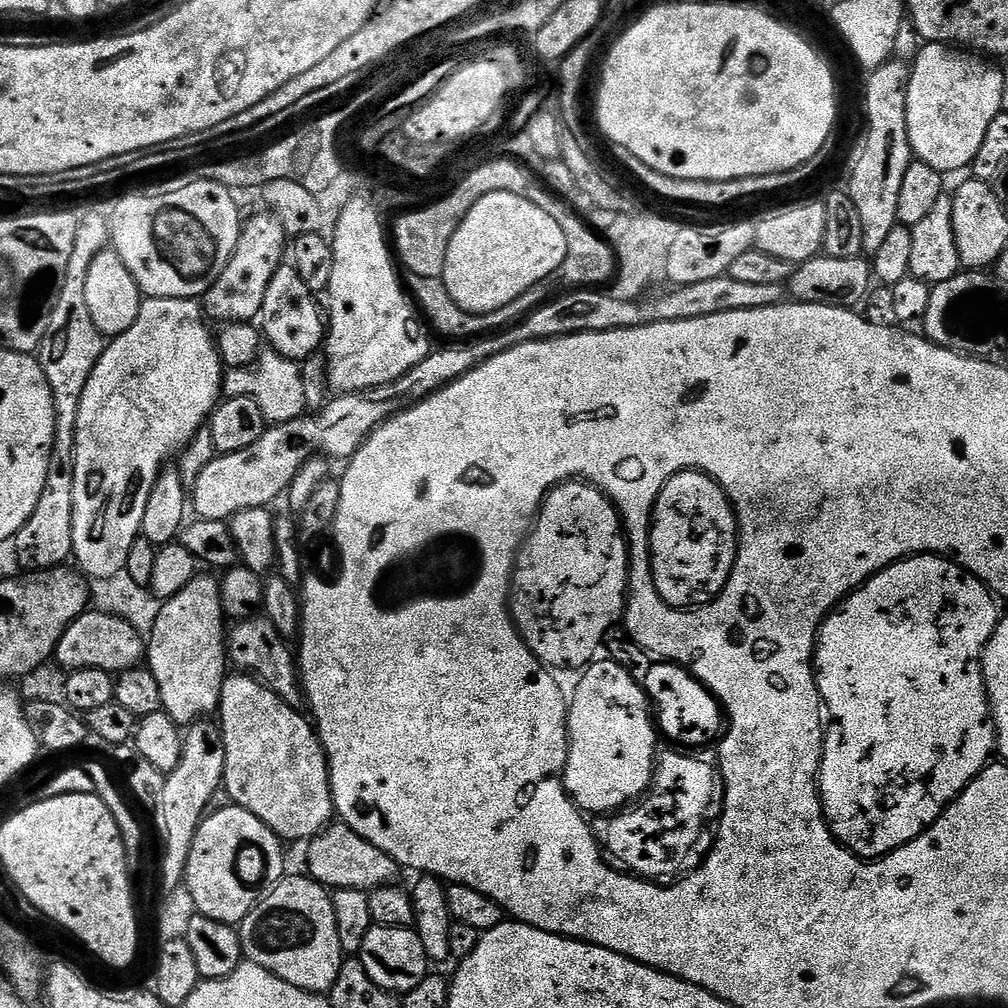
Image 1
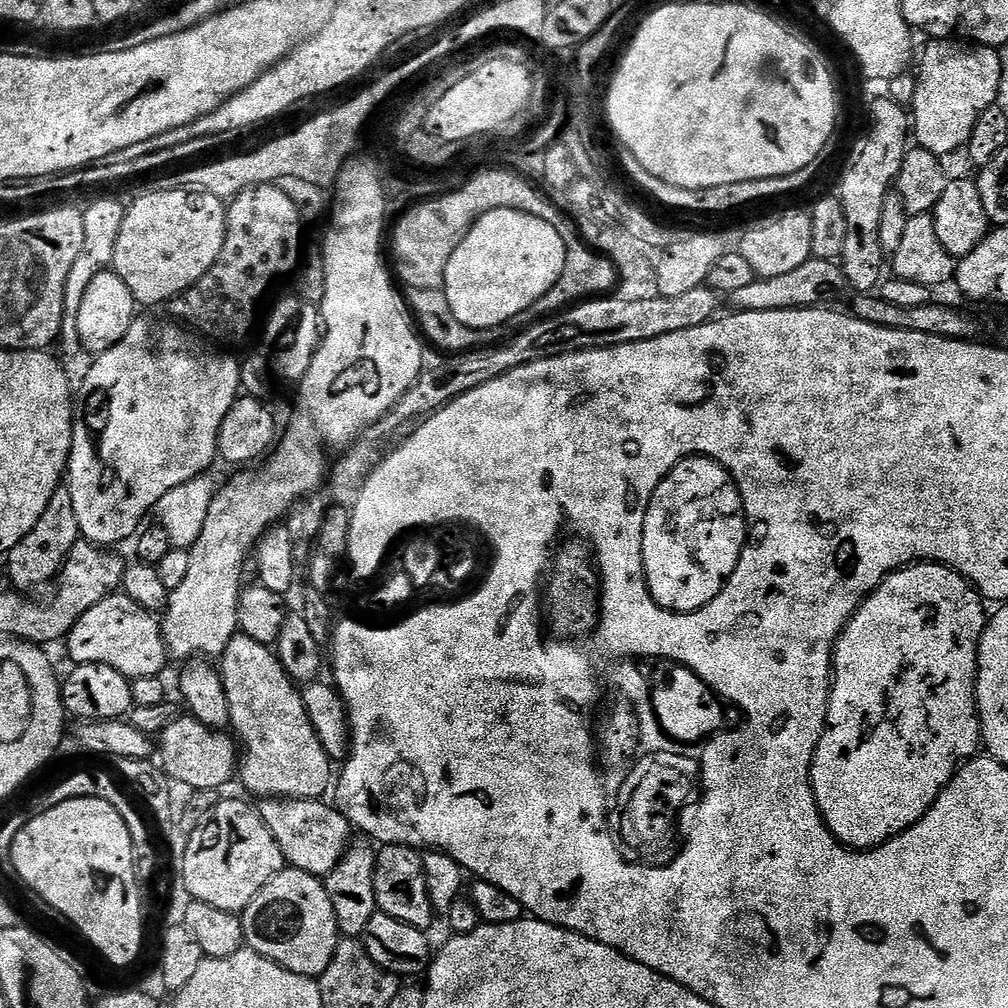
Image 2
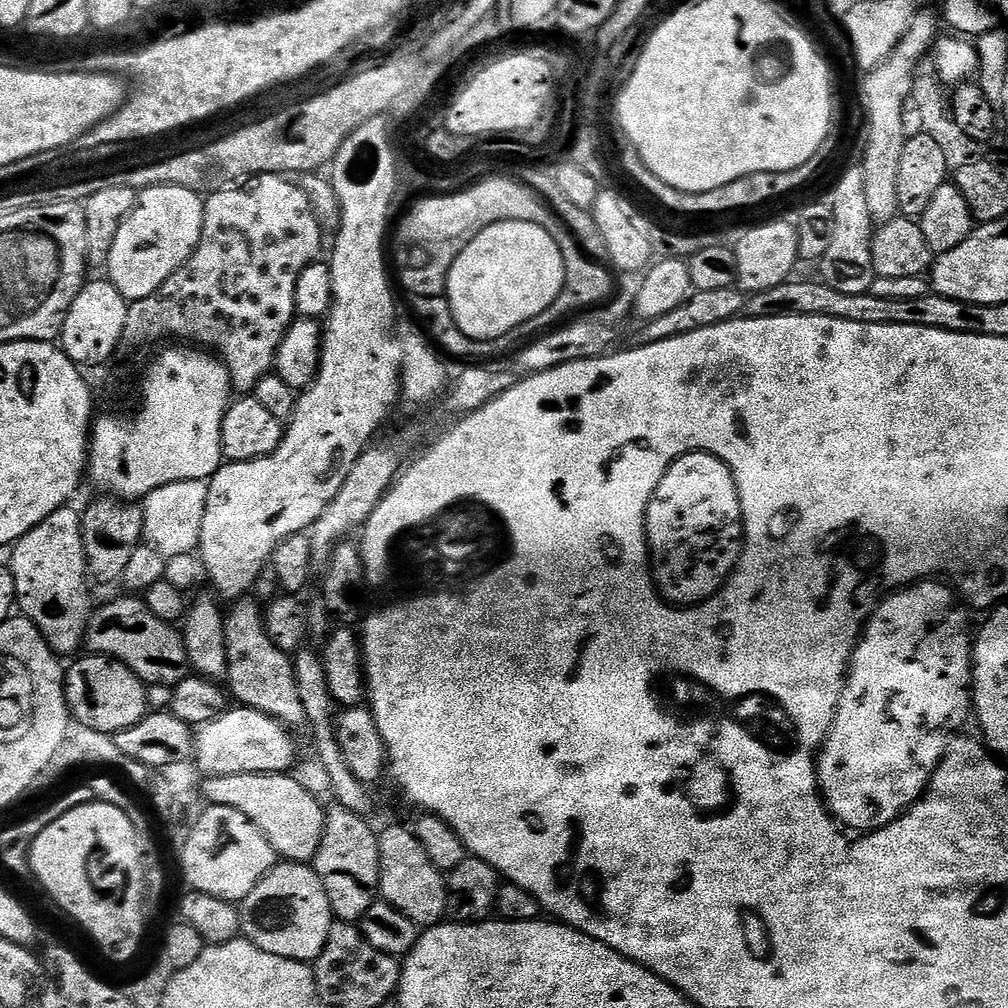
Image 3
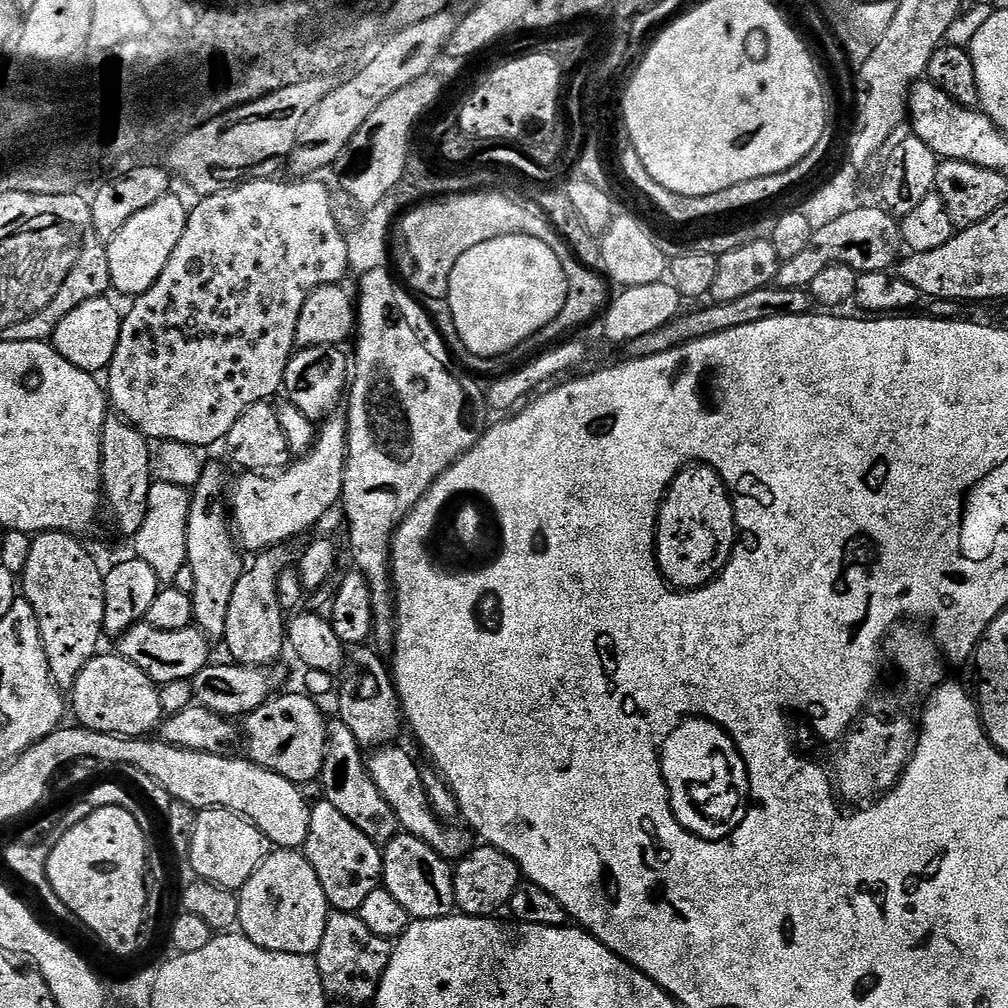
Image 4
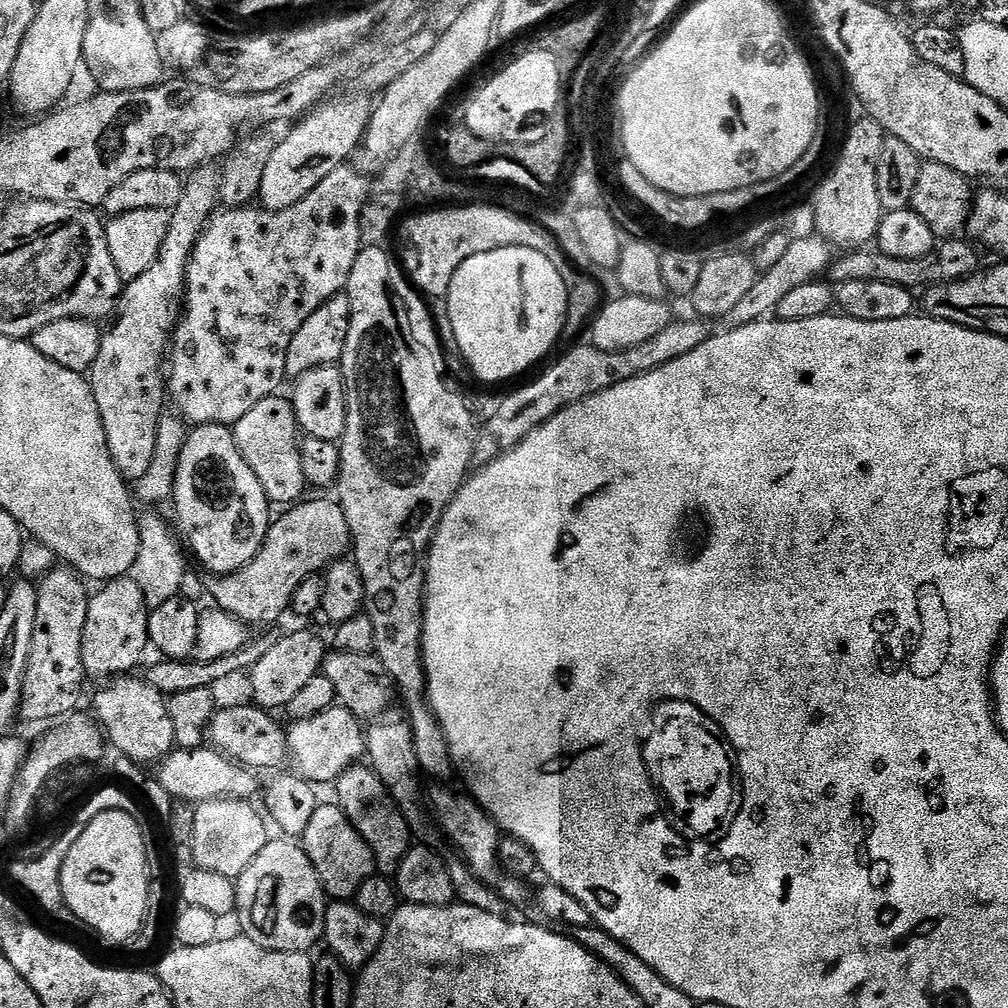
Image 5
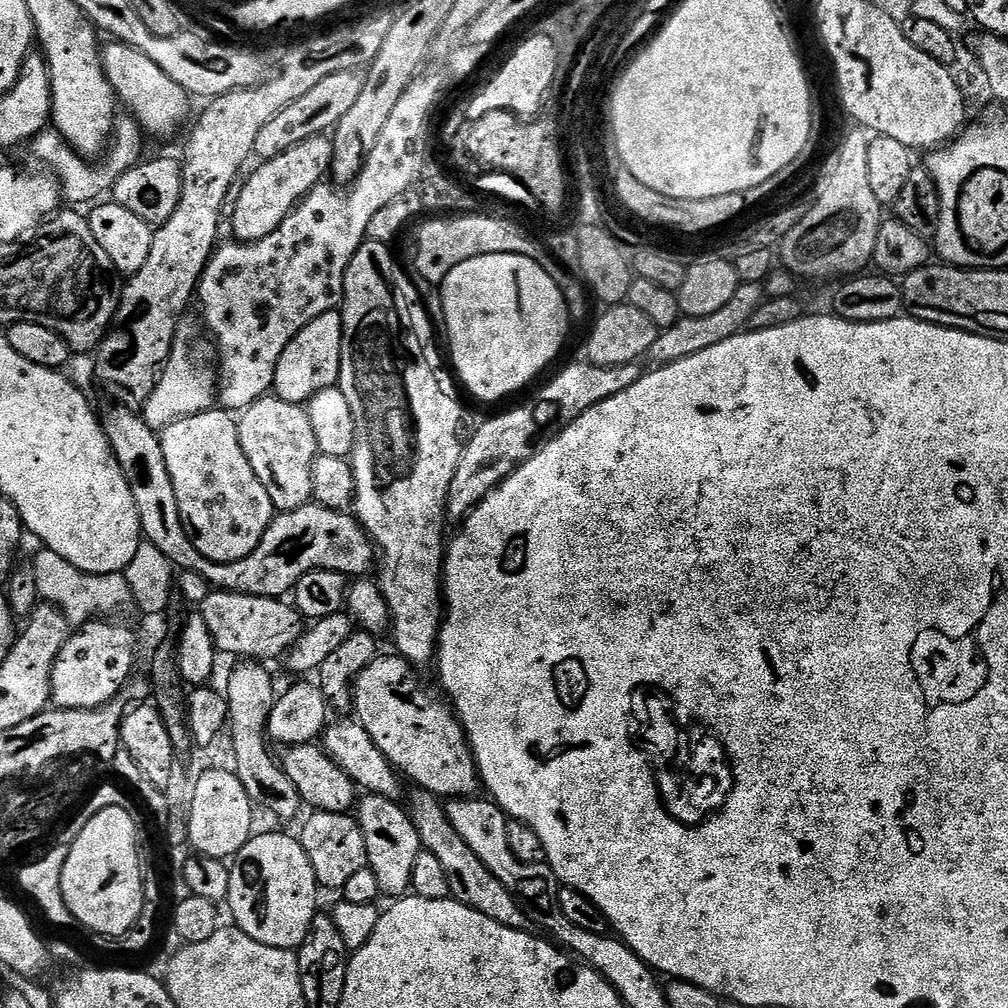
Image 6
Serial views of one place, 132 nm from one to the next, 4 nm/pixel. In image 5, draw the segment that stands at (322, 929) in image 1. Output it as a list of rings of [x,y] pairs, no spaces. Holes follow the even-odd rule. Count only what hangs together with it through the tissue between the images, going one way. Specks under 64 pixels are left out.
[[[269,839],[268,845],[235,881],[234,916],[240,919],[239,931],[266,950],[308,952],[321,943],[329,901],[303,847],[291,839],[279,839]]]

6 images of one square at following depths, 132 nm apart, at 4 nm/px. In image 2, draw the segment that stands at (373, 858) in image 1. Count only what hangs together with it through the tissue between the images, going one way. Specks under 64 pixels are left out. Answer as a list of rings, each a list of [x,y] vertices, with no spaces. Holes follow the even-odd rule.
[[[264,798],[259,801],[258,811],[266,822],[270,834],[278,842],[285,861],[291,867],[311,876],[328,876],[350,847],[350,825],[344,814],[331,803],[319,800],[281,800]]]

